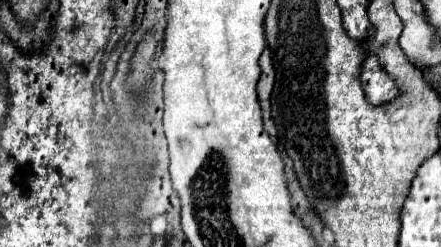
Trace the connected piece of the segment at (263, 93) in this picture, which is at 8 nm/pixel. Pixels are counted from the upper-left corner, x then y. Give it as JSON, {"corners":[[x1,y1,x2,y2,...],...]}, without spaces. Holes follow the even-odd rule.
{"corners":[[260,58,260,80,258,80,258,86,256,86,256,92,258,92,258,98,260,100,266,100,272,92,272,86,274,86,274,66,270,62,270,58],[268,60,268,62,266,62]]}

